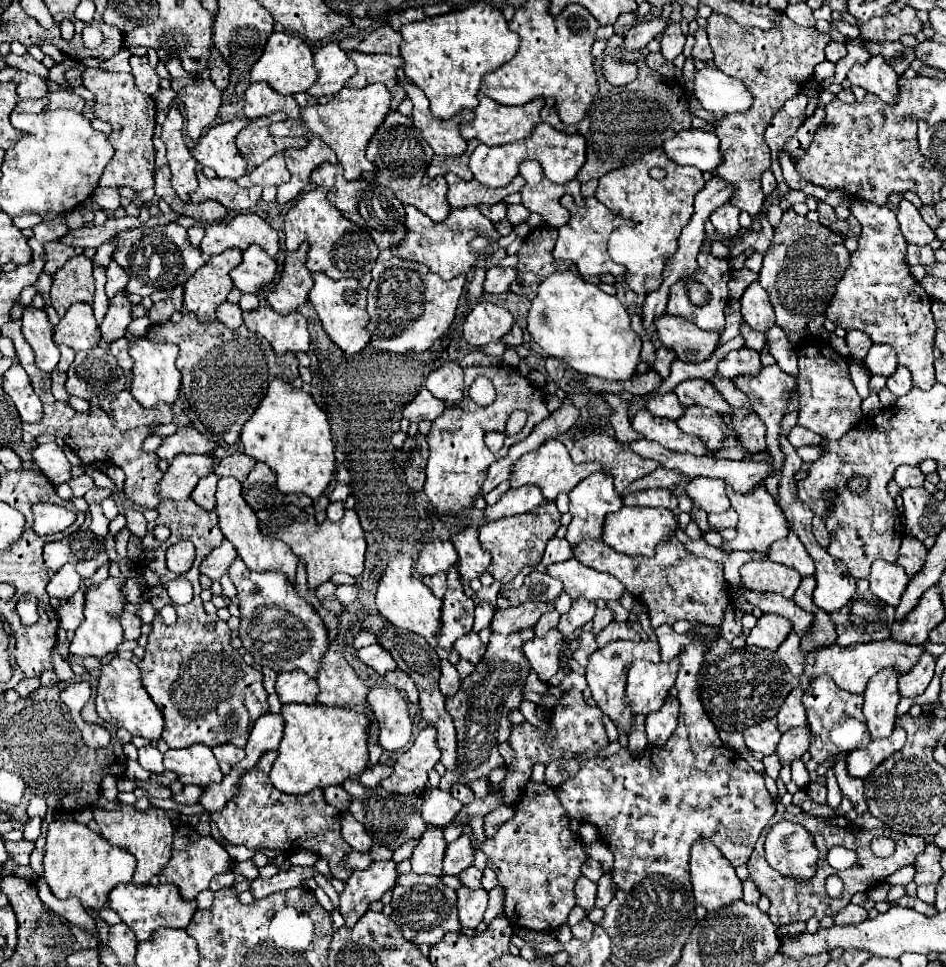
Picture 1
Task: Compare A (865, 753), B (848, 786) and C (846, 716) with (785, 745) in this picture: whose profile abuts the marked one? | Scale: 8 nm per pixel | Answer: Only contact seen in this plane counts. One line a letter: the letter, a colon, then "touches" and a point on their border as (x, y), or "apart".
A: apart
B: apart
C: touches (810, 737)

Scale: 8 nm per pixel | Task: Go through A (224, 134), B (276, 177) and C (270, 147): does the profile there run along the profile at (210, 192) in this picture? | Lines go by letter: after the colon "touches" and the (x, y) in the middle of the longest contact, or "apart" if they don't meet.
A: touches (226, 178)
B: touches (247, 187)
C: apart

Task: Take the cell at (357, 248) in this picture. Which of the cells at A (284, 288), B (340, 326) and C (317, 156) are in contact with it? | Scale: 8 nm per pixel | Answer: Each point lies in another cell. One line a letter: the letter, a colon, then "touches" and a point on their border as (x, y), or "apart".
A: touches (306, 256)
B: touches (333, 279)
C: touches (301, 193)

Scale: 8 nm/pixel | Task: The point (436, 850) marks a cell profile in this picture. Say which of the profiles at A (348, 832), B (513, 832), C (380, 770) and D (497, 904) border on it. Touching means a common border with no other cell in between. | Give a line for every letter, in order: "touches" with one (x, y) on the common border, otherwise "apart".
A: apart
B: apart
C: apart
D: apart

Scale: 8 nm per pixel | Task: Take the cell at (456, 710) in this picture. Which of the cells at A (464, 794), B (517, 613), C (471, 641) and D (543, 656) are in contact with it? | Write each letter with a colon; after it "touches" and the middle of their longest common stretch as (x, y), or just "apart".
A: touches (460, 783)
B: touches (512, 632)
C: touches (482, 656)
D: touches (523, 653)

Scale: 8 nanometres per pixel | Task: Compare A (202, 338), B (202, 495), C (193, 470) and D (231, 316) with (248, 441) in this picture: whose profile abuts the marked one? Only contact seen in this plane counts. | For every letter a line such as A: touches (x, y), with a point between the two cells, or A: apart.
A: touches (261, 401)
B: apart
C: apart
D: apart

